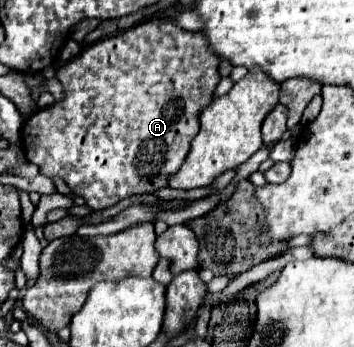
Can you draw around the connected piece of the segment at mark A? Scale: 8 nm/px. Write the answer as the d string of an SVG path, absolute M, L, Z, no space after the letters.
M166 17L150 19L86 47L56 73L64 87L64 101L36 111L22 125L26 161L38 165L40 173L50 179L64 179L94 211L112 207L126 197L166 187L168 177L180 169L190 151L190 141L200 127L202 109L214 99L214 89L222 79L218 63L220 57L208 49L208 39L202 33L184 31L174 19Z

